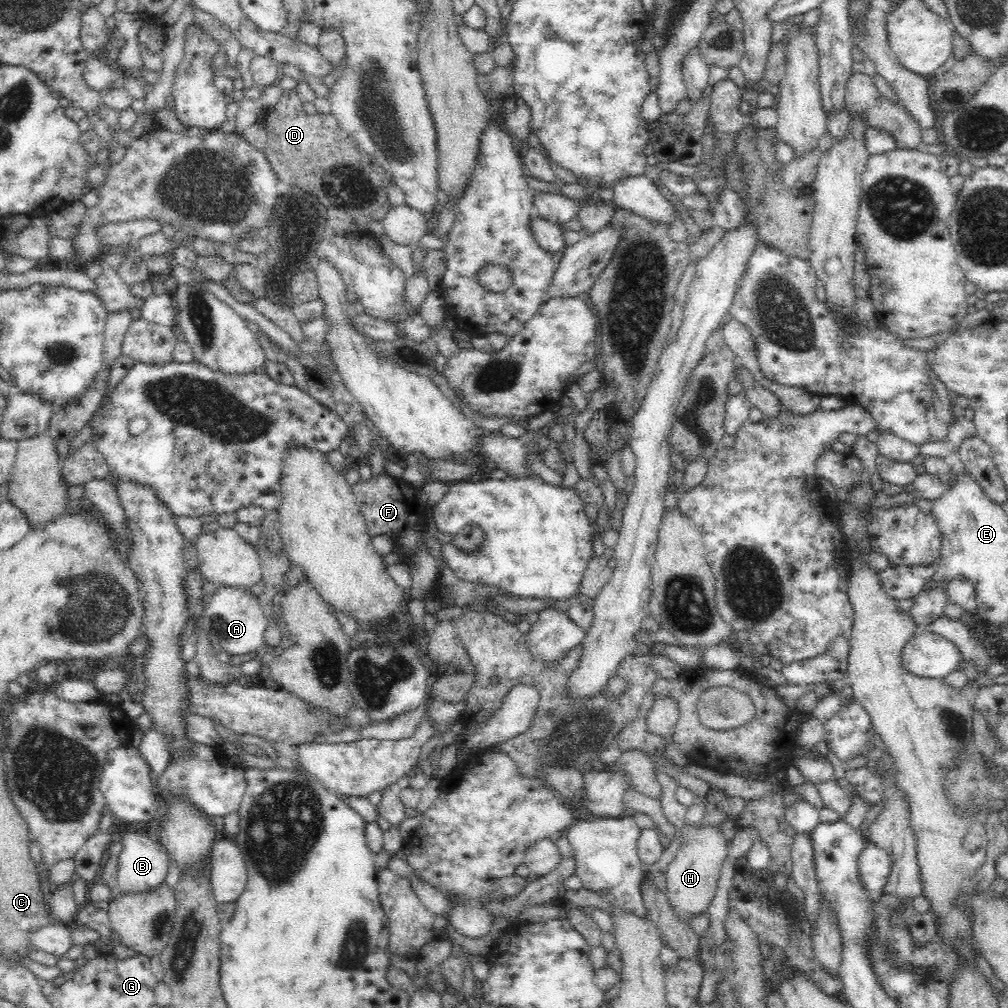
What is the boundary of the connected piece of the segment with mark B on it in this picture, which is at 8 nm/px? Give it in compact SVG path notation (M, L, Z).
M123 826L121 837L121 852L116 862L116 876L118 881L118 891L128 894L128 892L144 892L144 890L152 890L156 888L156 884L165 882L164 878L168 872L169 854L166 848L151 833L146 836L131 831Z

